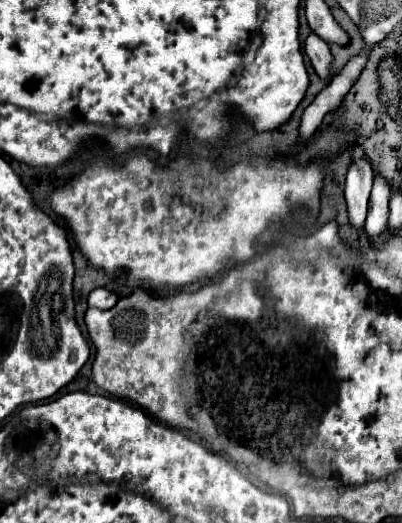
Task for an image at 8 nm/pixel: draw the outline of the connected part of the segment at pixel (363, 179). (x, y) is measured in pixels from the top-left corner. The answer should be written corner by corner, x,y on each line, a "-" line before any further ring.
354,148
354,162
346,174
344,198
346,198
350,226
356,230
364,228
372,182
374,182
374,172
372,172
370,164
366,162
366,156
362,154
362,150

